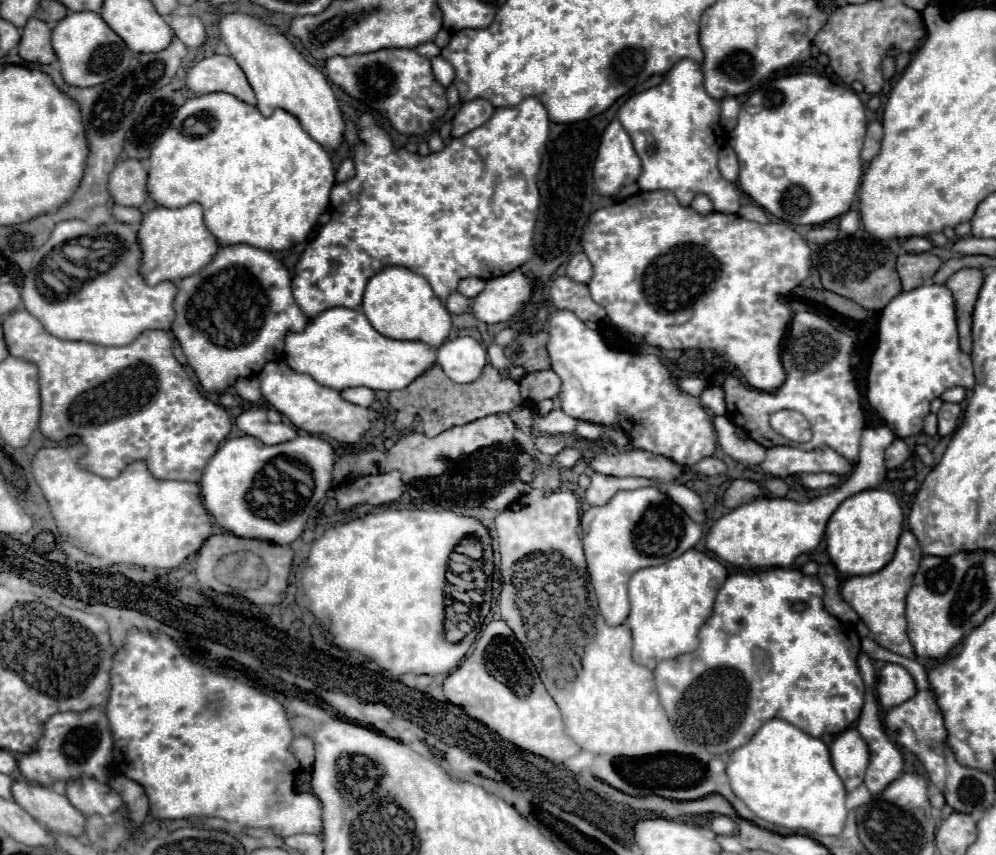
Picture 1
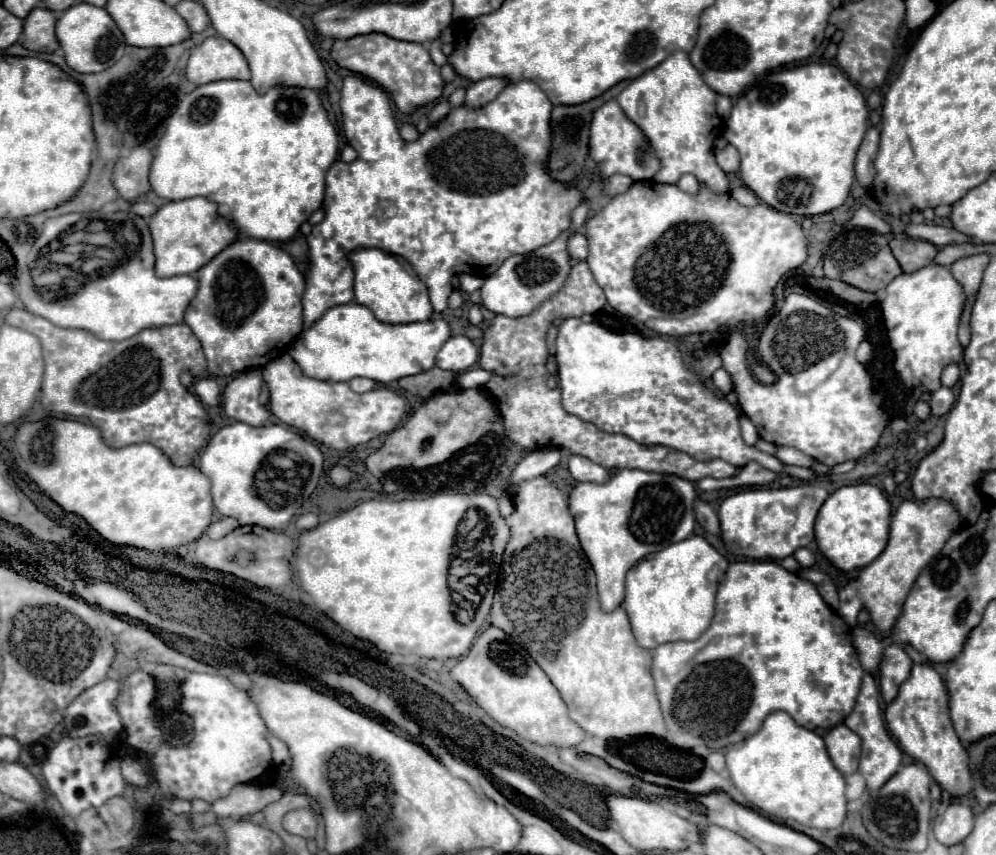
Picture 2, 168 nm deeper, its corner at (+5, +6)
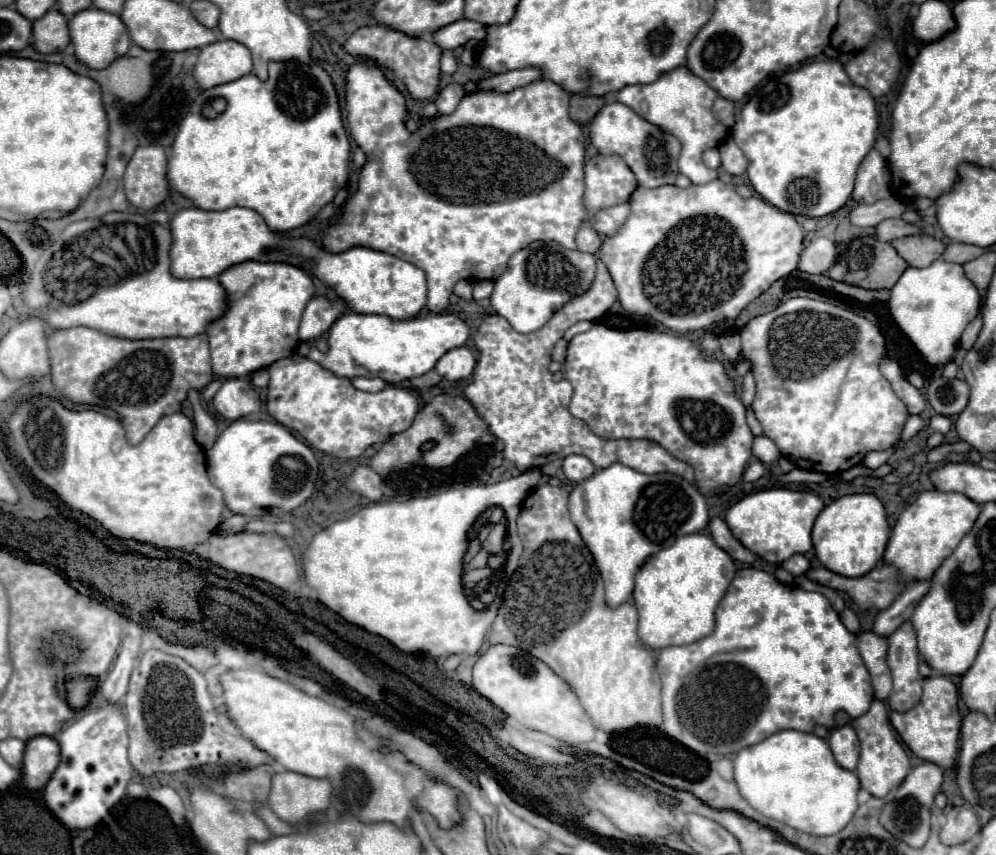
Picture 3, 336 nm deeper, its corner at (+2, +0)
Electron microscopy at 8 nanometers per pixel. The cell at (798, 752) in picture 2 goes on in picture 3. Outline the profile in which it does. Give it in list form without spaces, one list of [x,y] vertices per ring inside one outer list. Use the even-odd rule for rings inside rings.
[[[784,729],[742,749],[734,757],[734,779],[740,795],[756,811],[808,835],[840,833],[858,809],[858,777],[852,771],[844,771],[834,761],[828,743],[814,733]]]

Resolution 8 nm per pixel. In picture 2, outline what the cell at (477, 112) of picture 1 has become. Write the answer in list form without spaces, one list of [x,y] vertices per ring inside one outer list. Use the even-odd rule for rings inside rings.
[[[489,77],[489,79],[475,81],[467,89],[465,105],[469,105],[469,107],[481,107],[481,105],[493,101],[507,85],[509,85],[507,77]]]

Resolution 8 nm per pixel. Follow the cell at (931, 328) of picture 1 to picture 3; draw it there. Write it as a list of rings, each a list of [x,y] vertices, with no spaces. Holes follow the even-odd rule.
[[[938,259],[928,269],[906,269],[890,289],[888,307],[892,319],[914,347],[920,349],[924,361],[938,369],[952,359],[962,331],[978,315],[980,295],[966,279],[962,265]]]

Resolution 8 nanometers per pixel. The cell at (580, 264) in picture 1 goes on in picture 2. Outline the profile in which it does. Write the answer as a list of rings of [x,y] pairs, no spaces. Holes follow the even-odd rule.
[[[573,233],[569,237],[569,255],[573,261],[587,259],[587,237],[583,233]]]

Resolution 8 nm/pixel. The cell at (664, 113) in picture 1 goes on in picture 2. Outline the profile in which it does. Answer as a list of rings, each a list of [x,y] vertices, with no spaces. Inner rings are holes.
[[[683,51],[669,55],[661,65],[633,79],[617,95],[617,103],[621,105],[621,109],[643,129],[645,137],[651,141],[657,157],[663,163],[653,181],[677,183],[681,175],[691,173],[715,191],[729,191],[727,175],[717,165],[711,153],[713,139],[723,131],[723,121],[715,111],[715,99],[717,93],[713,93],[713,89],[705,85],[701,73],[697,73],[697,69],[689,61],[689,55]]]

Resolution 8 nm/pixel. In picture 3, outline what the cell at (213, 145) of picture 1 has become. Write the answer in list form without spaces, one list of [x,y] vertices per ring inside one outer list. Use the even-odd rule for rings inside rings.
[[[296,61],[290,63],[270,63],[268,67],[270,77],[266,83],[262,83],[256,75],[244,75],[244,79],[236,79],[232,83],[224,83],[220,87],[212,87],[202,91],[196,101],[190,105],[188,115],[182,119],[180,129],[176,133],[176,139],[172,143],[170,149],[170,159],[168,159],[168,171],[166,171],[166,179],[170,183],[170,189],[184,195],[186,199],[190,199],[196,207],[204,209],[204,211],[222,211],[228,209],[232,205],[238,207],[248,207],[254,209],[258,215],[262,215],[262,219],[266,221],[266,225],[270,227],[270,231],[276,233],[286,233],[292,231],[296,227],[302,227],[304,223],[308,223],[310,219],[314,219],[314,215],[328,205],[336,191],[342,189],[348,183],[348,161],[350,161],[350,143],[342,125],[342,117],[340,117],[340,107],[338,107],[338,97],[332,85],[332,79],[328,77],[328,73],[318,67],[316,63],[310,65],[302,65]]]

